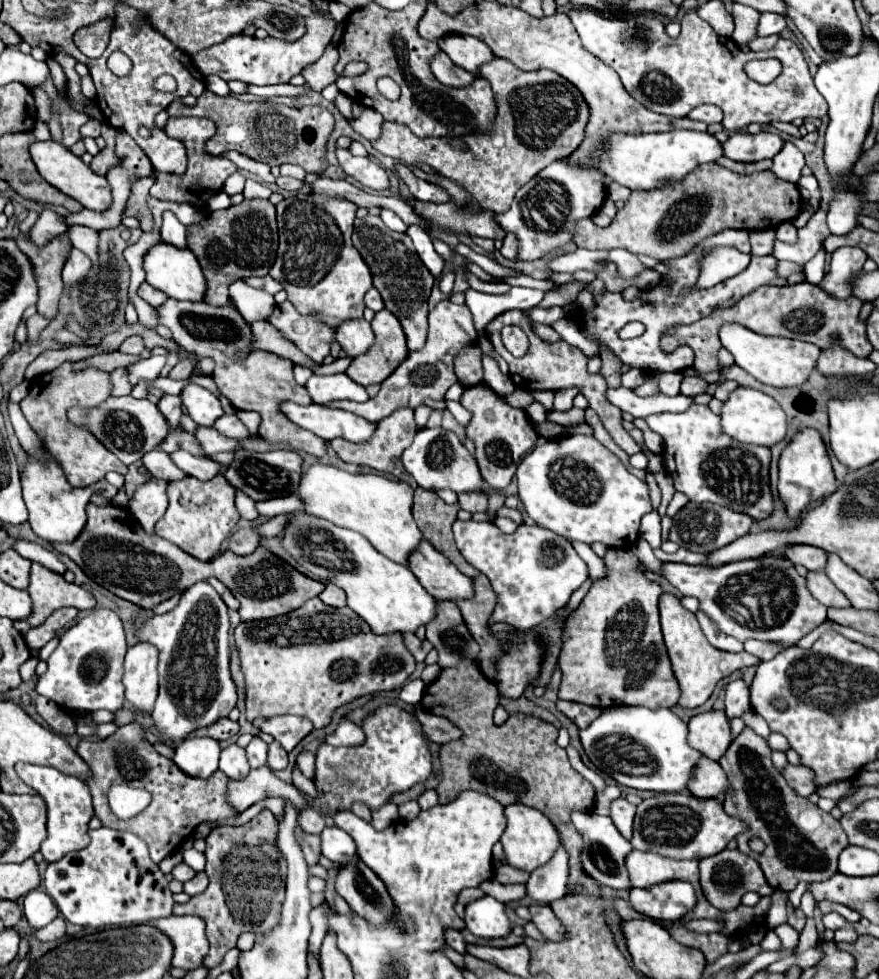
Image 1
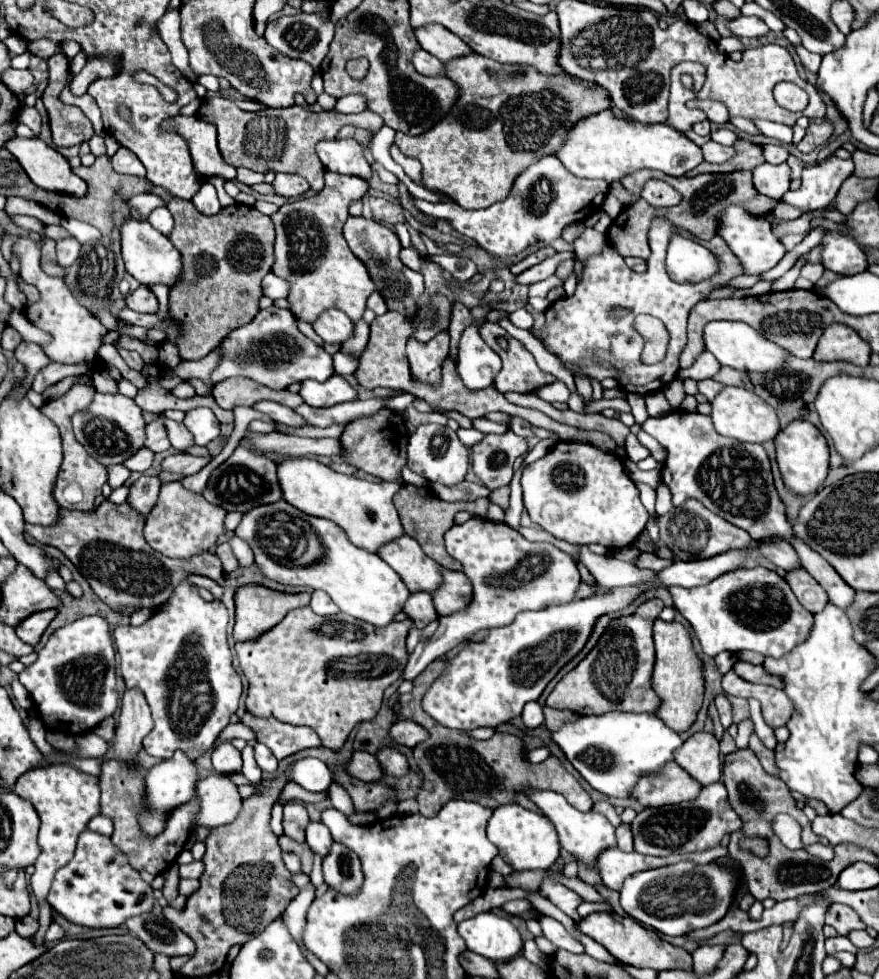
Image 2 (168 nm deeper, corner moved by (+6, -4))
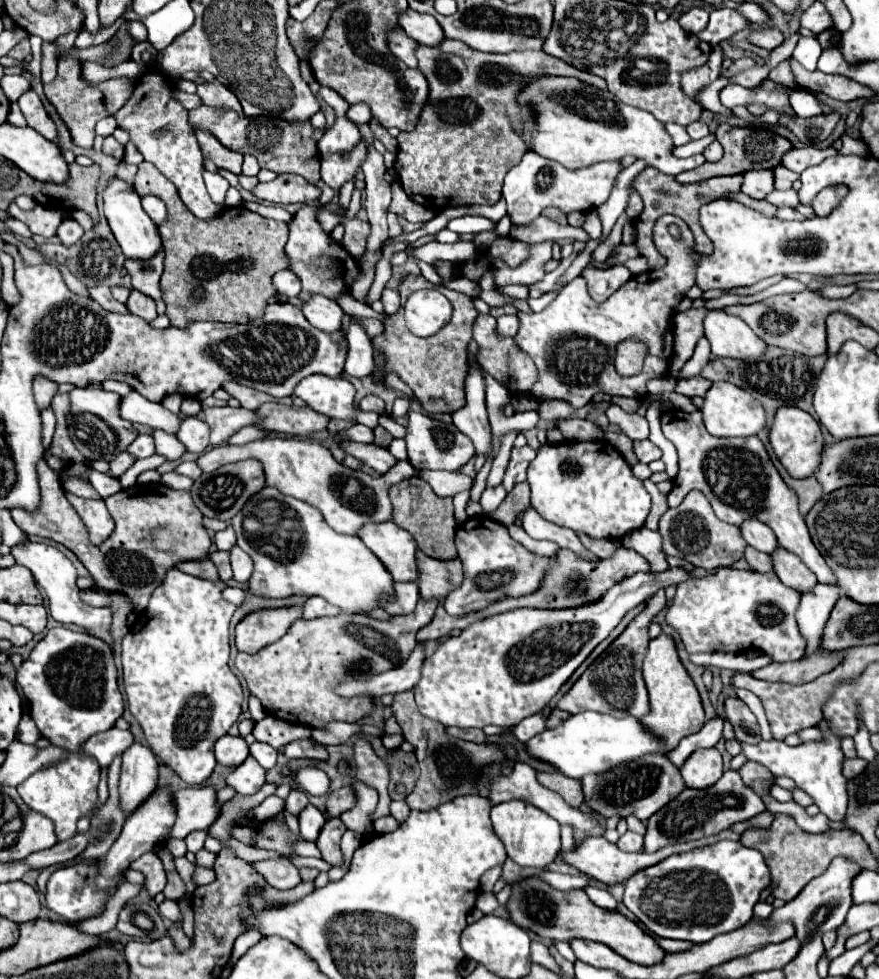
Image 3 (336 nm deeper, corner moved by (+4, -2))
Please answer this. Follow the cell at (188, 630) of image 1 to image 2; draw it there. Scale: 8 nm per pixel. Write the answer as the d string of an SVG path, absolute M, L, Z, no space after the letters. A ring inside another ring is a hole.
M185 580L174 589L172 597L164 607L156 609L154 615L140 627L116 627L114 643L120 653L120 673L128 689L140 689L150 705L154 729L144 739L144 749L156 759L170 759L174 751L182 751L188 759L202 757L218 739L230 717L238 709L242 695L242 683L238 673L232 669L232 651L226 641L228 611L222 601L204 601L197 588Z

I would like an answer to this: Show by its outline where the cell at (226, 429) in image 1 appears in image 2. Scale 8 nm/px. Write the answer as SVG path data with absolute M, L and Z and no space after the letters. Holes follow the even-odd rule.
M248 433L246 437L260 451L276 451L276 453L286 455L286 457L344 455L344 449L342 449L338 439L306 439L306 437L294 437L294 435L284 435L284 433L270 433L270 435Z

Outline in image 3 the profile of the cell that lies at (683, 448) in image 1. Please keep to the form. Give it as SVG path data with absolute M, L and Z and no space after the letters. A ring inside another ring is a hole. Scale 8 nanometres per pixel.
M666 409L662 413L662 433L668 441L674 443L680 459L680 469L676 479L672 481L674 487L668 495L670 507L678 507L688 491L698 489L706 495L718 519L738 527L750 519L762 521L776 533L780 547L798 555L820 583L836 585L834 573L812 543L804 517L798 513L796 493L786 487L758 437L718 439L706 431L700 411L684 413L680 409Z

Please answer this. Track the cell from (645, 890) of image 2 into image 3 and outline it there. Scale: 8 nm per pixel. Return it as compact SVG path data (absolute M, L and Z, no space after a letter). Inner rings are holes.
M720 841L680 855L670 855L670 859L664 859L658 865L634 873L634 877L626 881L622 903L656 937L706 943L716 935L730 933L734 929L744 927L752 919L752 907L756 905L760 891L766 889L768 885L770 885L770 873L760 851L744 847L738 841Z

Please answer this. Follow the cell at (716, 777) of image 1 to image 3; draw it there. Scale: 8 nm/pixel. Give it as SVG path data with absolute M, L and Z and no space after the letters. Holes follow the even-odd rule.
M654 753L650 757L640 757L638 761L620 765L610 773L598 777L584 777L582 789L584 789L584 803L594 813L604 817L636 815L640 821L646 821L658 809L676 799L686 789L686 783L680 775L680 769L666 755Z

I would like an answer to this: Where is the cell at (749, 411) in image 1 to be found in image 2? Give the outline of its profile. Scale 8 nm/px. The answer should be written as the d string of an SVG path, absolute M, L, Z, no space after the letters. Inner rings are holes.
M724 387L710 405L712 405L710 413L712 425L716 433L722 437L732 437L742 443L764 443L768 439L774 439L780 431L780 423L774 409L768 407L768 403L764 403L758 395L742 387Z

